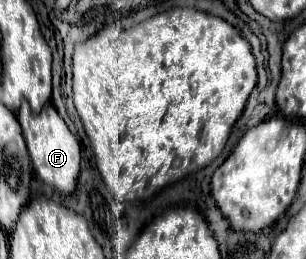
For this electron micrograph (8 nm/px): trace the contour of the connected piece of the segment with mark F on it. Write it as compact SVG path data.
M22 101L18 111L18 121L22 125L22 135L26 139L28 155L38 179L50 185L58 195L72 195L76 191L76 179L80 171L80 147L76 137L70 133L64 119L56 113L56 109L48 103L42 107L40 113L32 113L30 105Z

